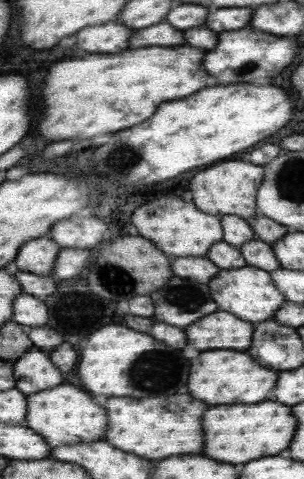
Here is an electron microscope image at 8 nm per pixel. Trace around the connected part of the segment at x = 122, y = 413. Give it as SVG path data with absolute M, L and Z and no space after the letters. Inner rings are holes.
M190 395L150 397L146 399L108 399L106 411L110 411L110 435L108 443L122 447L122 451L134 451L142 459L164 459L170 455L202 455L200 419L206 405Z

